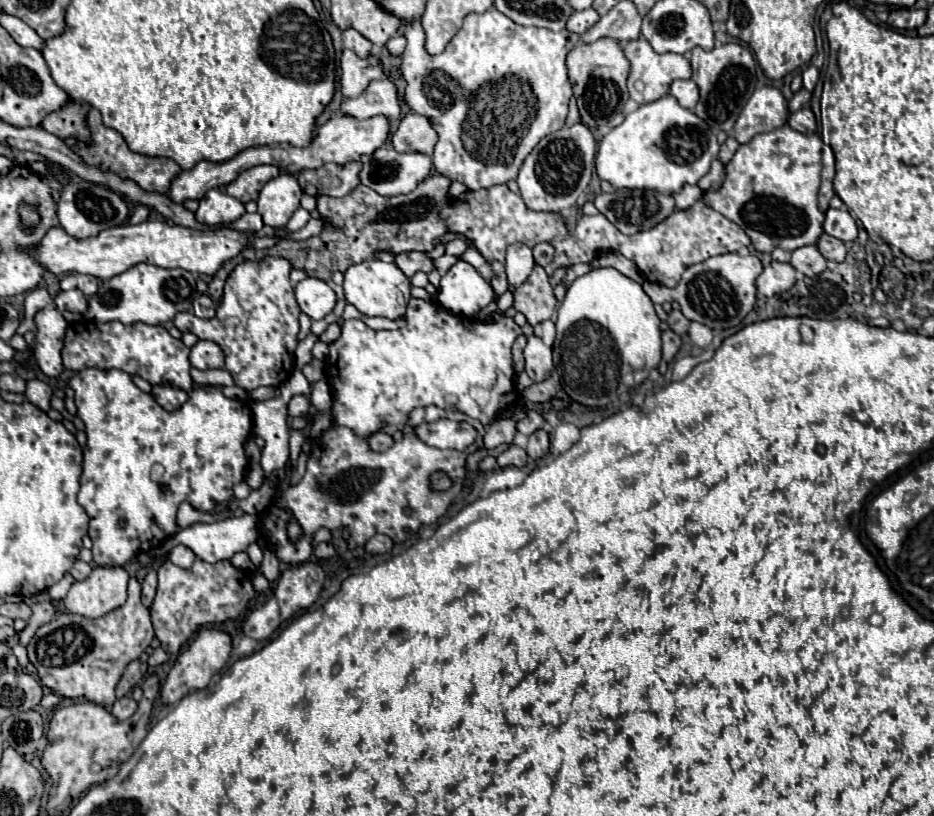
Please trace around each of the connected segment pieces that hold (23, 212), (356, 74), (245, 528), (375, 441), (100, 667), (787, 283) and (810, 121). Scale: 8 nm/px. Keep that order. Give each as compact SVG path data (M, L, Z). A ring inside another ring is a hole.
M22 204L22 208L18 208L18 214L20 214L22 226L26 228L26 232L30 232L30 228L38 226L38 222L40 222L40 214L36 212L36 208L32 204Z
M346 50L340 58L340 90L346 98L360 96L370 80L386 78L380 60L372 54L368 58L358 58L354 52Z
M244 514L244 516L240 516L240 518L224 518L224 520L218 520L218 522L212 522L212 524L202 524L202 522L198 522L198 524L192 524L192 526L188 526L188 528L180 530L178 534L170 536L160 548L152 550L150 556L152 556L152 558L160 558L160 556L168 554L174 546L184 544L184 546L188 546L198 558L202 558L202 560L206 560L206 562L220 562L220 560L232 558L236 552L244 552L244 550L250 546L250 542L256 542L256 540L258 540L258 532L260 532L260 528L258 528L258 518L256 518L256 516L250 516L250 514Z
M376 432L372 438L370 438L370 446L372 446L372 450L386 450L386 448L390 448L394 444L394 440L392 440L392 436L388 436L386 432Z
M132 576L128 582L128 600L124 606L116 608L114 612L108 612L106 616L100 616L100 618L84 618L78 614L62 612L54 620L50 620L42 628L38 628L38 632L34 634L34 638L30 640L30 644L26 648L28 648L30 662L38 670L40 682L44 686L52 688L58 696L64 696L64 698L80 698L82 696L98 706L110 708L116 700L114 690L116 690L116 684L118 684L124 668L132 660L138 660L140 654L144 652L144 648L150 646L150 640L154 638L150 612L140 602L140 590L142 590L140 582Z
M772 262L756 280L758 292L764 296L774 296L788 292L796 284L796 270L790 264Z
M802 108L802 110L794 112L794 114L790 114L788 124L794 130L802 132L802 134L814 134L816 132L816 118L814 118L814 114L812 114L810 108Z

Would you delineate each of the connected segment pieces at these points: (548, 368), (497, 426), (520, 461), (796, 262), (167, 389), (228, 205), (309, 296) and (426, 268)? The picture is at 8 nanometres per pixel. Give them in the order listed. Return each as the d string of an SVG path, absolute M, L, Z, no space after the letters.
M528 336L528 344L524 348L526 358L526 374L534 382L542 382L550 376L554 362L552 362L552 348L548 348L540 338Z
M498 418L494 424L490 424L486 428L484 448L496 448L500 444L512 444L514 436L516 436L514 418Z
M510 446L506 452L502 452L496 460L498 460L498 464L504 468L504 466L516 466L516 468L522 468L524 464L526 464L526 452L522 450L522 448L518 448L518 446Z
M802 246L794 250L790 264L808 278L814 278L826 270L826 258L818 252L816 246Z
M154 386L152 396L156 398L156 402L166 408L168 412L178 410L186 400L188 400L188 392L180 390L180 388L172 388L172 386Z
M208 190L200 198L200 206L194 212L196 220L206 226L228 226L244 214L244 204L222 190Z
M306 278L296 286L296 302L312 320L322 320L334 310L336 294L326 282L318 278Z
M402 252L402 254L398 254L398 256L394 256L394 264L408 276L408 278L412 278L412 274L416 274L416 272L430 272L430 270L434 270L434 266L432 266L432 260L430 258L426 258L424 256L424 252Z

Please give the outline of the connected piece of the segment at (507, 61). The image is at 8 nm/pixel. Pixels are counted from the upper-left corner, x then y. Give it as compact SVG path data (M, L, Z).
M494 6L488 8L482 14L470 14L464 18L464 26L460 28L460 32L450 40L450 48L446 48L442 54L438 56L430 56L424 50L424 32L422 32L422 24L418 20L406 24L406 50L402 54L402 64L400 64L400 72L402 78L406 80L406 92L404 92L404 100L410 106L412 112L426 116L430 120L430 124L434 126L434 130L438 132L438 142L434 146L434 154L432 154L432 166L436 168L438 174L450 178L450 180L458 180L462 182L466 188L470 190L480 190L480 188L488 188L494 184L506 184L508 180L514 180L518 176L518 170L524 162L524 158L532 152L532 148L548 134L560 130L564 126L566 114L568 114L568 100L570 100L570 80L566 74L566 54L580 42L580 36L568 30L562 32L552 32L548 28L536 28L536 26L520 26L514 20L506 18L502 12L498 12Z

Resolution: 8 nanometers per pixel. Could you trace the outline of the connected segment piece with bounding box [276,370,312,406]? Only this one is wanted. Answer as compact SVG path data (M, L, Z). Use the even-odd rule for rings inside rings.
M298 370L298 372L294 372L294 374L288 378L288 382L286 382L286 392L280 390L276 398L278 398L278 400L282 402L282 406L284 406L284 404L290 402L292 396L298 396L298 394L310 394L310 388L312 388L312 382L308 382L306 376Z

